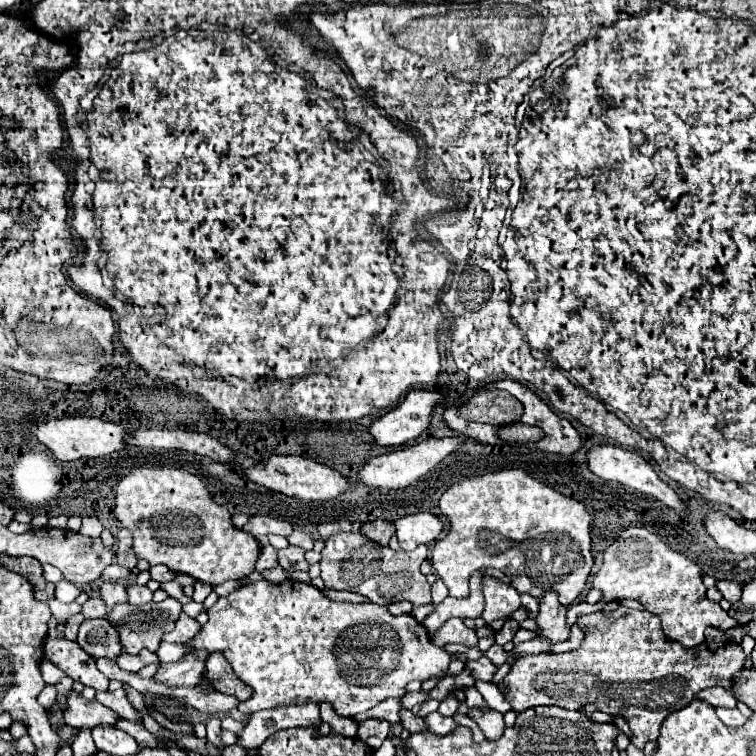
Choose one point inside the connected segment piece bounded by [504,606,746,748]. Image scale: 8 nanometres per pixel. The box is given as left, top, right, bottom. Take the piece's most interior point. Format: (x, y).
(625, 666)

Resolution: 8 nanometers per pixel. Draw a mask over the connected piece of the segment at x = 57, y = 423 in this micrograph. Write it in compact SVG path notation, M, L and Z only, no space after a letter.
M50 418L50 420L40 420L30 428L32 436L40 440L58 460L62 462L72 462L78 458L100 458L112 452L118 452L124 448L122 436L124 436L124 426L112 424L100 418Z

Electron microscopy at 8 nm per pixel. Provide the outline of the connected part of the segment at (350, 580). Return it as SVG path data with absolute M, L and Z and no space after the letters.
M340 532L326 540L326 546L322 550L322 560L320 560L320 570L322 570L322 580L326 588L332 590L348 590L366 596L370 602L378 606L388 606L392 602L408 600L414 604L414 608L430 604L430 584L426 576L420 572L420 564L426 560L428 548L418 546L412 552L404 550L390 550L388 546L378 546L370 538L354 532Z

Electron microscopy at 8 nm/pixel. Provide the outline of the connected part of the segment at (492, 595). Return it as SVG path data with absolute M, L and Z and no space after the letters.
M496 578L484 580L484 598L486 598L486 608L482 612L482 618L486 620L486 624L506 618L522 606L520 594L510 584L504 584Z

